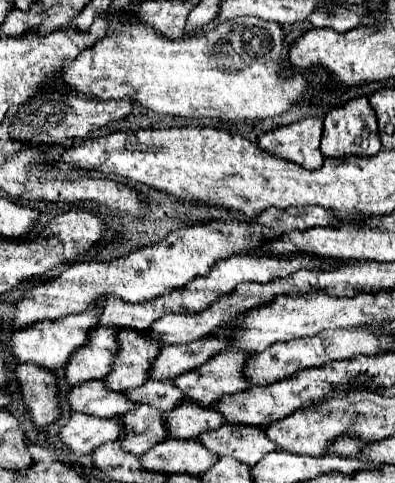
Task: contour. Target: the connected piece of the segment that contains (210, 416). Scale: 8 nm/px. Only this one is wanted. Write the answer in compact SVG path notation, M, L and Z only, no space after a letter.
M182 401L164 419L164 427L168 435L176 439L196 439L202 431L216 429L224 423L226 419L214 409L202 407L190 401Z

